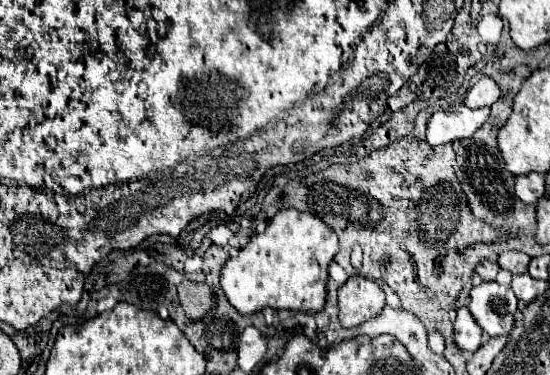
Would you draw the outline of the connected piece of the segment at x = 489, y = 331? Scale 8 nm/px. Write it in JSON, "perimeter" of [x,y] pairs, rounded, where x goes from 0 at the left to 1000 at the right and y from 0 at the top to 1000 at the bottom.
{"perimeter":[[[895,749],[858,765],[851,824],[884,893],[920,899],[935,872],[938,808],[942,797],[924,760]]]}

